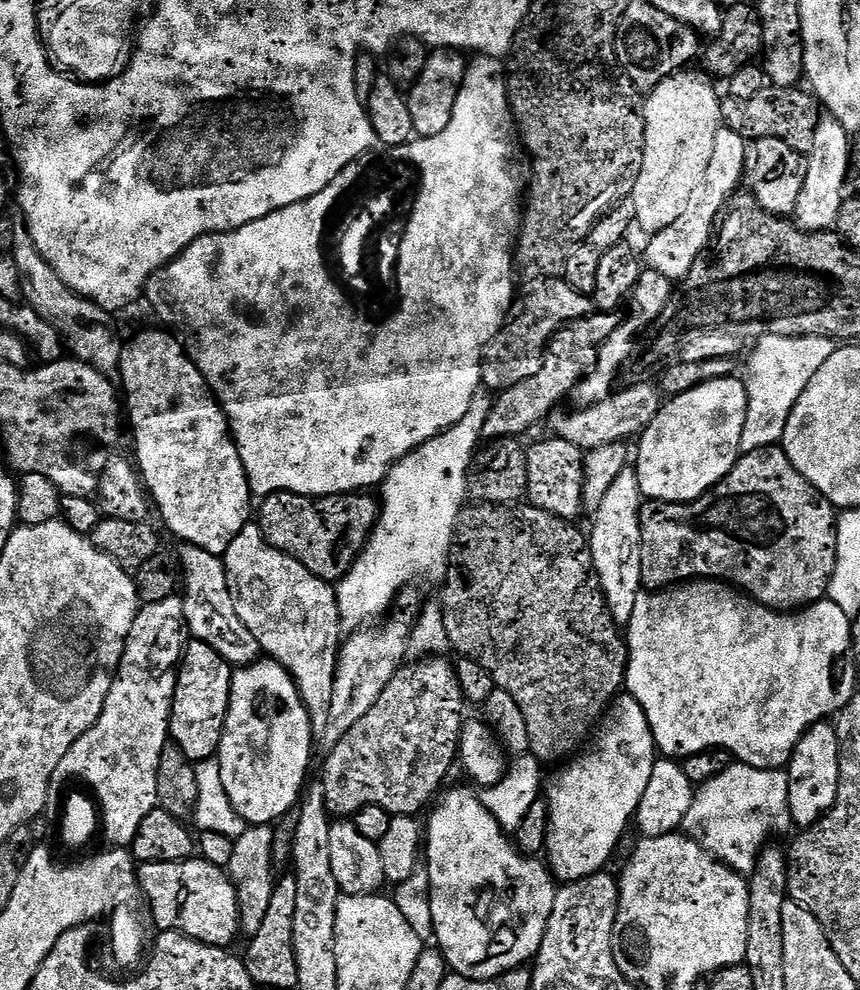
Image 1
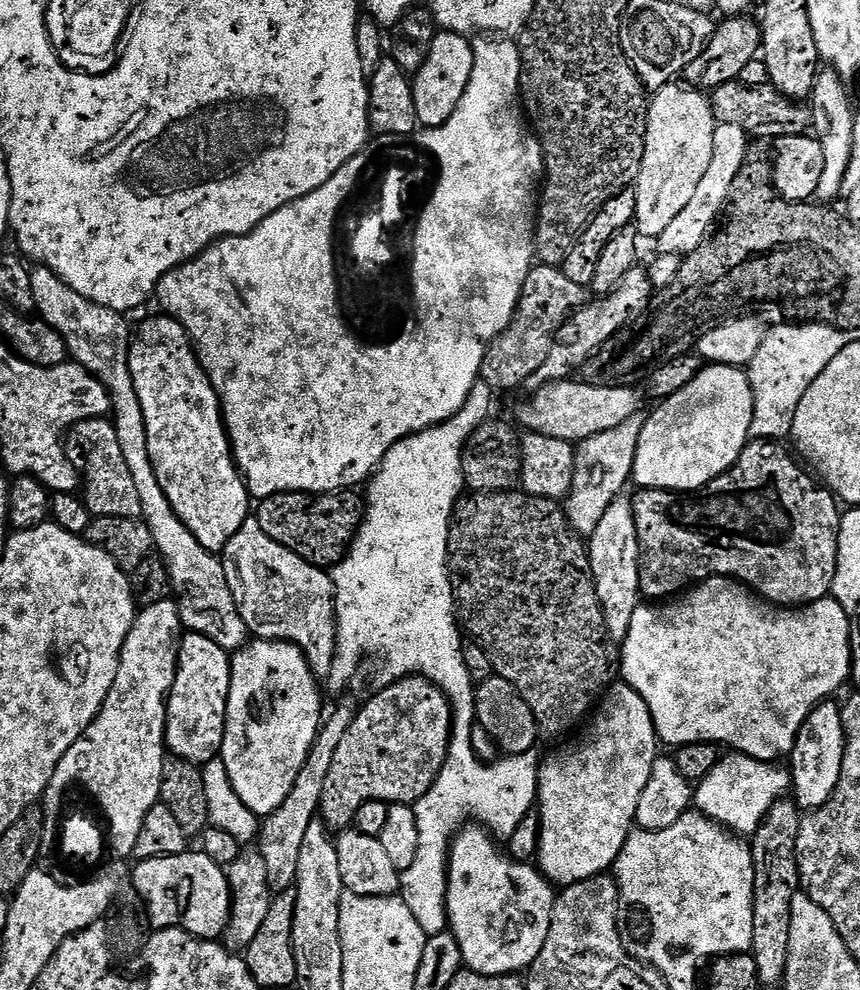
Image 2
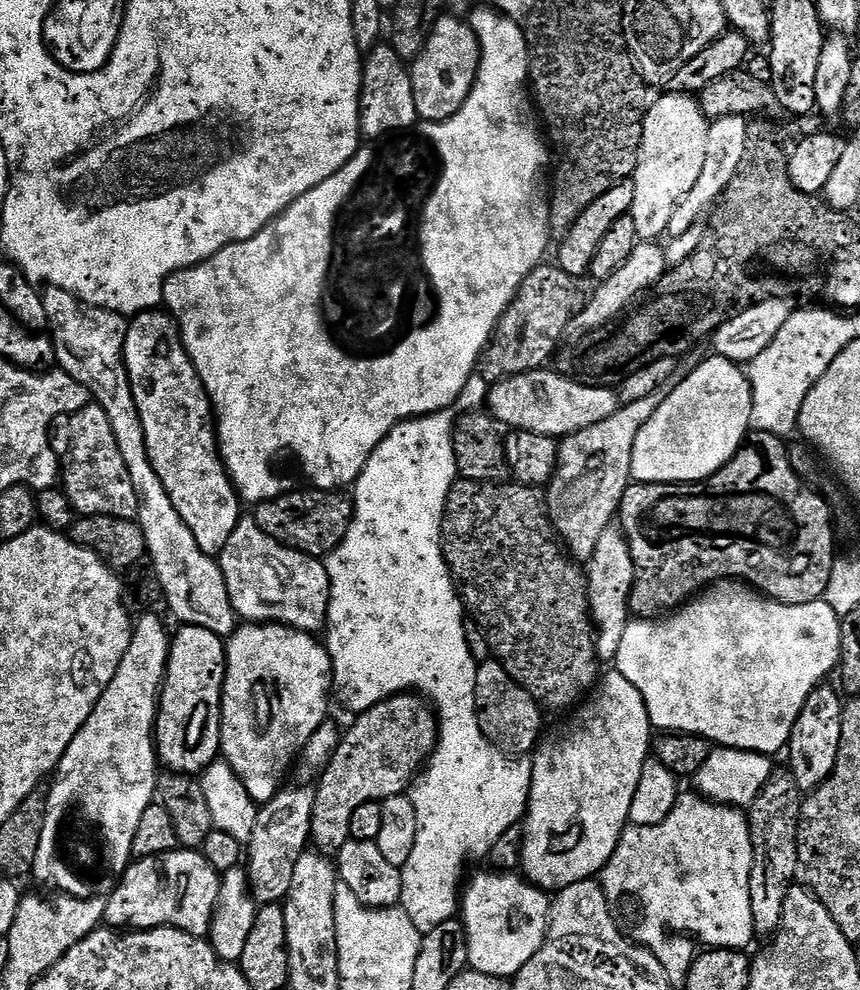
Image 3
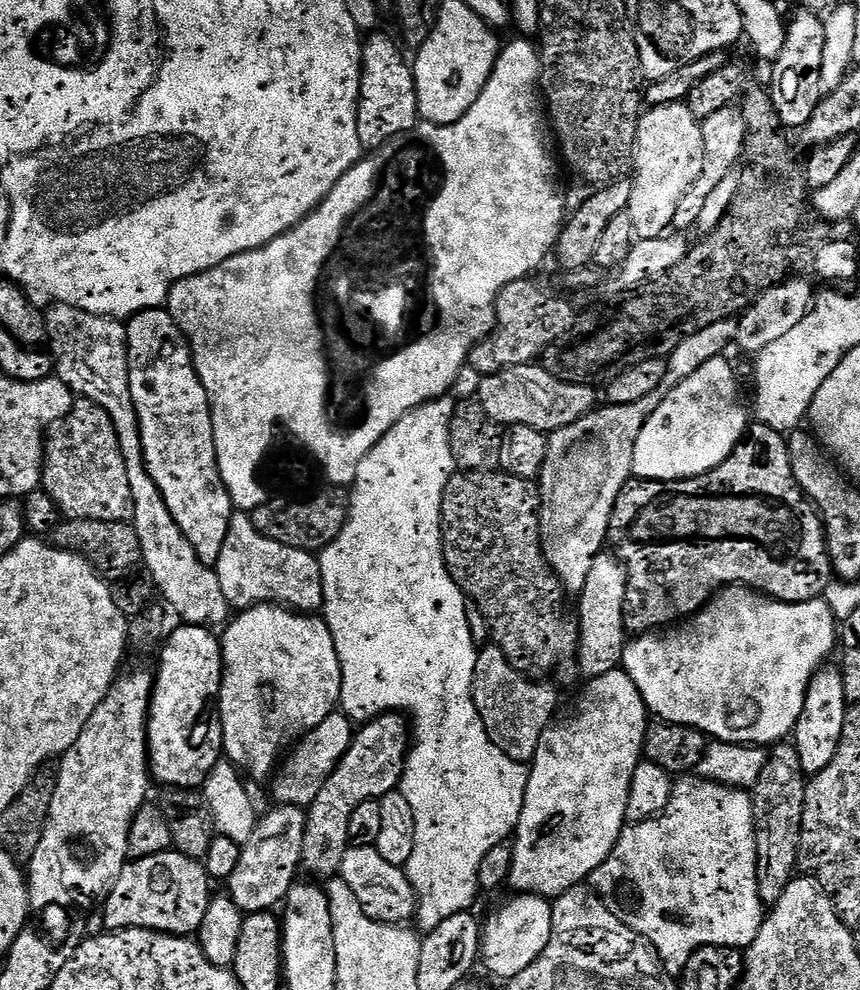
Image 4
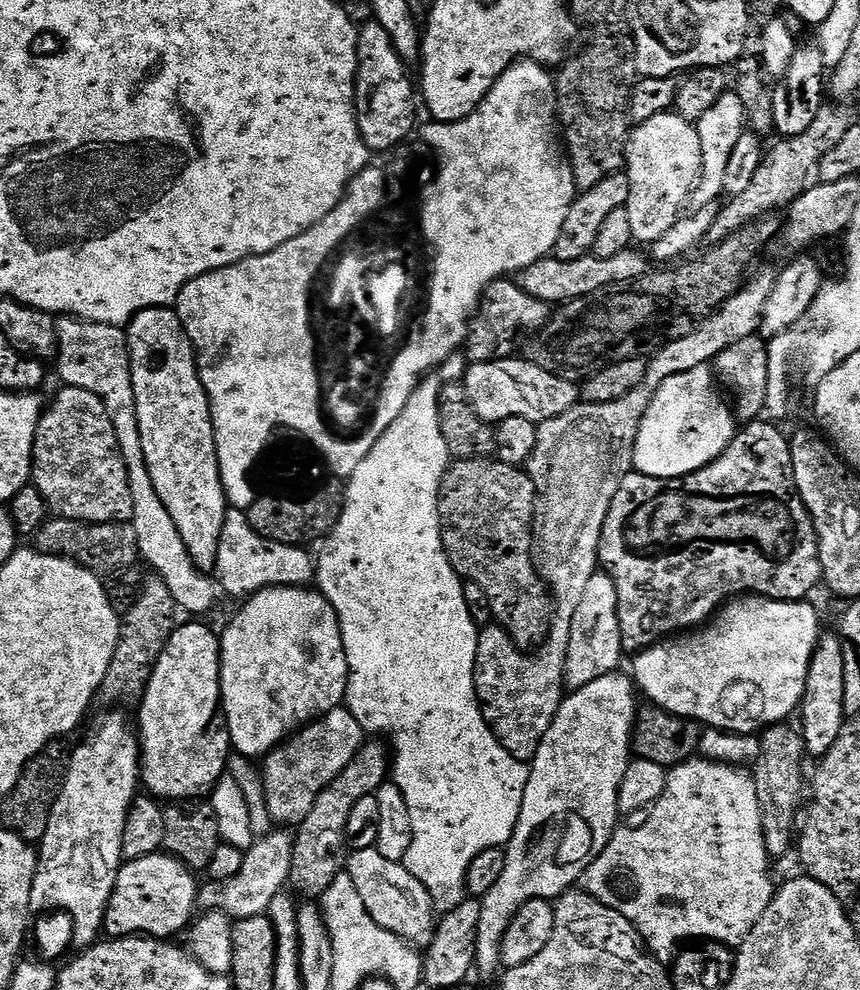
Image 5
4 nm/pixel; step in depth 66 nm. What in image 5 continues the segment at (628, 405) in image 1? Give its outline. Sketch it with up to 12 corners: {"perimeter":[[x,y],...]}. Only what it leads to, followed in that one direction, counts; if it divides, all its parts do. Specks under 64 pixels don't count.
{"perimeter":[[523,358],[469,363],[462,385],[493,426],[539,426],[581,399]]}

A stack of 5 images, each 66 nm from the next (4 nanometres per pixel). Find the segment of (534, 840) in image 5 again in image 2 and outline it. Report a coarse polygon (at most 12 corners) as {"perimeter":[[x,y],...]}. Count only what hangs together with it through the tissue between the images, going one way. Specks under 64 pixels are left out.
{"perimeter":[[613,683],[577,748],[539,765],[536,860],[561,889],[605,875],[658,755]]}

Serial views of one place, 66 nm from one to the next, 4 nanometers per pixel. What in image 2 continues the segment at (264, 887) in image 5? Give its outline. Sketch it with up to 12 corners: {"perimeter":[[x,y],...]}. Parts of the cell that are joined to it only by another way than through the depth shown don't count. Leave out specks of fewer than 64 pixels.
{"perimeter":[[355,709],[325,719],[294,789],[261,823],[273,893],[295,887],[304,835]]}

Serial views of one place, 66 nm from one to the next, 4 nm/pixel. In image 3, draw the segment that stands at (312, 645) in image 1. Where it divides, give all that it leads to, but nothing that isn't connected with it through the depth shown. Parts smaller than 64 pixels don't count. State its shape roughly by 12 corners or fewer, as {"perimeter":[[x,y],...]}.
{"perimeter":[[240,518],[218,563],[239,619],[325,629],[325,563]]}

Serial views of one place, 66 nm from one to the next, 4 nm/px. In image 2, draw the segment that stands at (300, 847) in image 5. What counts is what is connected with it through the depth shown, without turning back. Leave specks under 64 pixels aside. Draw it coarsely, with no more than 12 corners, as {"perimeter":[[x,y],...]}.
{"perimeter":[[405,676],[357,711],[321,796],[333,833],[364,803],[434,786],[452,706]]}

